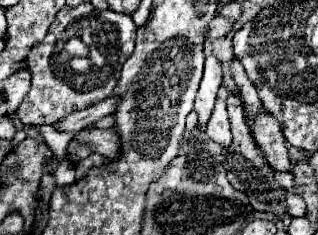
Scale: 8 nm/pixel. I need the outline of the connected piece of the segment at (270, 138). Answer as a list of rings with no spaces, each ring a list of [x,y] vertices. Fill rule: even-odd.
[[[264,109],[256,117],[254,139],[258,147],[262,149],[262,153],[266,155],[272,169],[290,171],[290,159],[288,159],[288,149],[284,143],[282,127],[280,123],[276,123],[276,119],[272,119],[272,115],[266,115]]]

